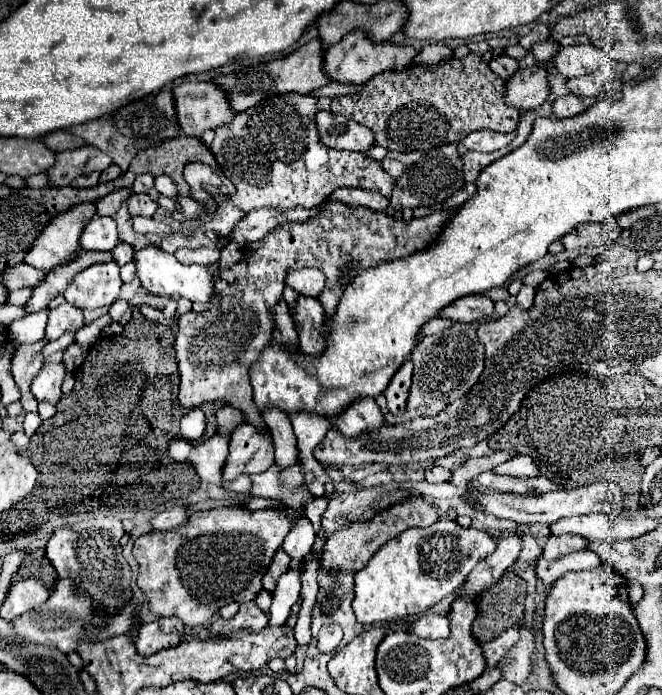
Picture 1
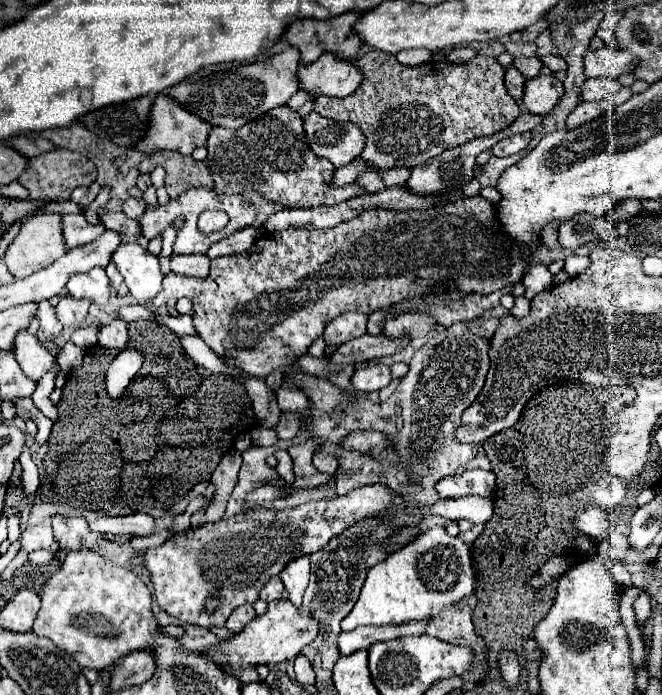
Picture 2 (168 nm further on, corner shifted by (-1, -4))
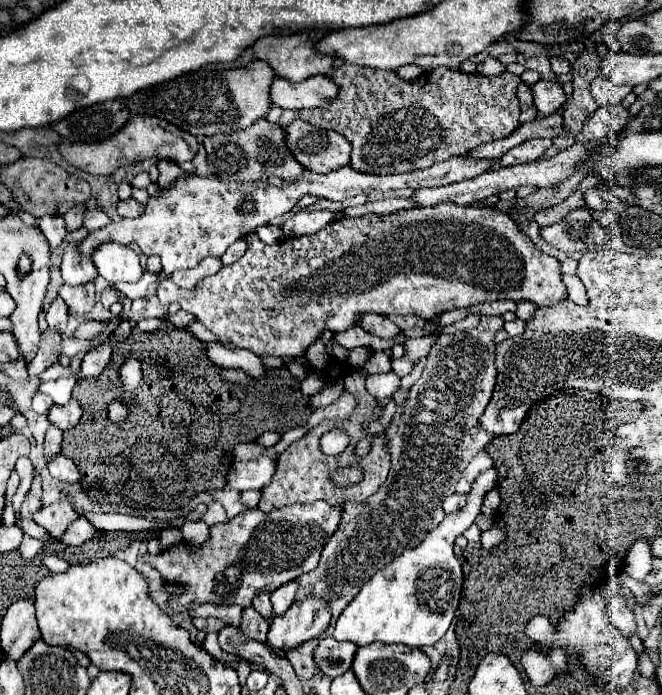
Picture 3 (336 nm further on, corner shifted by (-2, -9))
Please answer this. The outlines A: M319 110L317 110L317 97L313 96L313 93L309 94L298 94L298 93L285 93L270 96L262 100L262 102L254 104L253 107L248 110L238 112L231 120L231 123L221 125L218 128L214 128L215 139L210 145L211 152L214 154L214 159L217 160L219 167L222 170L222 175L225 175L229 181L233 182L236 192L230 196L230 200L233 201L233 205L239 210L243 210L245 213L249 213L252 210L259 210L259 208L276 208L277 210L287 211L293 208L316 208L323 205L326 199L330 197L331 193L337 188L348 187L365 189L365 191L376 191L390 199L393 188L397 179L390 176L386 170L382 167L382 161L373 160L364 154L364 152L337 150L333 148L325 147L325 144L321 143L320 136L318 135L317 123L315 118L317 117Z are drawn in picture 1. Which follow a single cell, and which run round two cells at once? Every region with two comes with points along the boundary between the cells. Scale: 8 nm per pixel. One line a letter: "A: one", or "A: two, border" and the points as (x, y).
A: one

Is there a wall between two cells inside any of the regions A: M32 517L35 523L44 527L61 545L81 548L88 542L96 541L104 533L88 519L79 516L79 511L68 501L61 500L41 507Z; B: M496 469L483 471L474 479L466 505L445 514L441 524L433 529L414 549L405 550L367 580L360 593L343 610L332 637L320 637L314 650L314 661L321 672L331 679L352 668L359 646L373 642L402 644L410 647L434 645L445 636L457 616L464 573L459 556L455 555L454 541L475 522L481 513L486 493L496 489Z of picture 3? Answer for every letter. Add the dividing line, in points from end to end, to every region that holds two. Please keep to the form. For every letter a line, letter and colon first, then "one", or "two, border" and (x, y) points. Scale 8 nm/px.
A: two, border (78, 515), (62, 535), (60, 541)
B: two, border (332, 637), (339, 641), (352, 640), (360, 645)

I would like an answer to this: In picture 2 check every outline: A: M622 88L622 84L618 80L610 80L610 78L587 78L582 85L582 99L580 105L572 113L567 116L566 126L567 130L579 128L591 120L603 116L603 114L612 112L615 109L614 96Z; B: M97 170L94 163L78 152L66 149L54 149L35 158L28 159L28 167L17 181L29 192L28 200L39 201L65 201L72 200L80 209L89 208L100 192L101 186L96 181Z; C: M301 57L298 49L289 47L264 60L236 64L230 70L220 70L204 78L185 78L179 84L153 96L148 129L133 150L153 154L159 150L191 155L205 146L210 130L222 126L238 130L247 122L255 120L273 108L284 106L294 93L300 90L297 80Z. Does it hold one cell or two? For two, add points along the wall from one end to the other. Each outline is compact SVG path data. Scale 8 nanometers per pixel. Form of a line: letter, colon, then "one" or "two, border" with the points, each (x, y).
A: two, border (612, 98), (597, 99), (583, 101)
B: two, border (94, 182), (87, 185), (79, 185), (71, 192), (70, 198)
C: two, border (163, 92), (191, 113), (205, 120), (212, 127)

